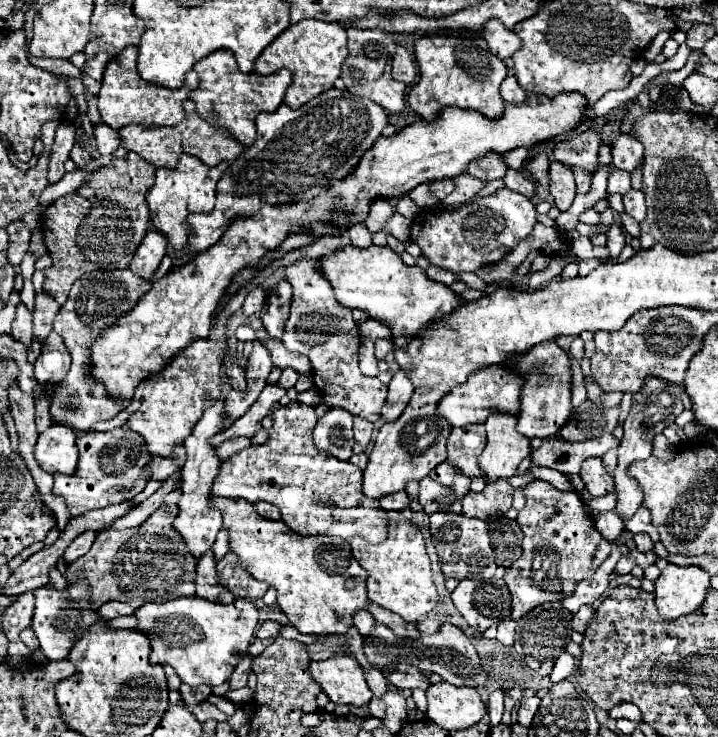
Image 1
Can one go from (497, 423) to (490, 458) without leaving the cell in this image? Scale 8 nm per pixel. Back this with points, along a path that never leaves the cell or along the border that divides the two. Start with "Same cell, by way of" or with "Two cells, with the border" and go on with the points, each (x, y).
Same cell, by way of (500, 442)

